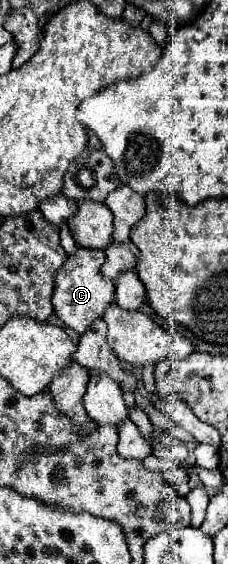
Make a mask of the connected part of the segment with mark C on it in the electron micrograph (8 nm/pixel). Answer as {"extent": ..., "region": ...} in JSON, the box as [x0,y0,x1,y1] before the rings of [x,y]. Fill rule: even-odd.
{"extent":[53,250,115,334],"region":[[[81,250],[69,254],[63,262],[61,270],[55,274],[55,290],[53,290],[53,308],[59,318],[73,328],[77,334],[83,334],[97,318],[101,318],[105,306],[113,302],[115,284],[101,274],[101,264],[105,260],[103,250]]]}

